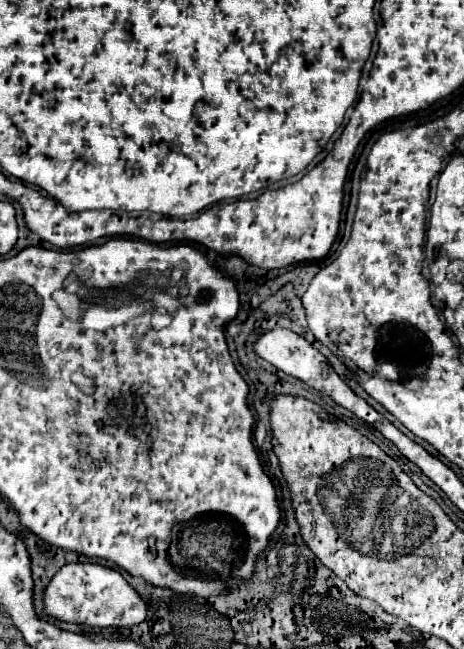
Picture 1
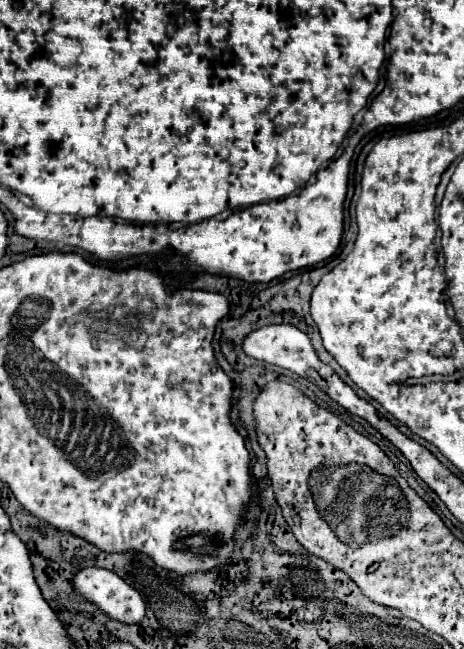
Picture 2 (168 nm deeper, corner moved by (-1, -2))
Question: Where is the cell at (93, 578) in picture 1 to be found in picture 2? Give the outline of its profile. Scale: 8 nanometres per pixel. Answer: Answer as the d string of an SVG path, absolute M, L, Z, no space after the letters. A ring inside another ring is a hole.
M88 566L82 568L74 574L72 578L72 588L78 596L82 596L86 602L94 604L96 608L100 608L108 618L122 622L122 624L140 624L146 618L146 602L140 596L140 592L136 592L136 588L132 588L130 584L126 584L116 572L106 570L106 568L96 568L96 566Z

